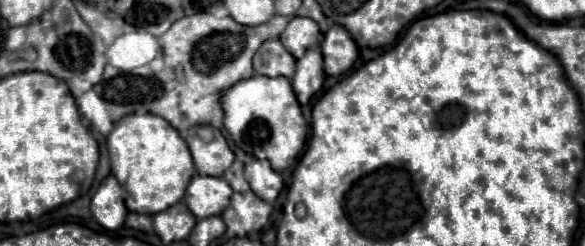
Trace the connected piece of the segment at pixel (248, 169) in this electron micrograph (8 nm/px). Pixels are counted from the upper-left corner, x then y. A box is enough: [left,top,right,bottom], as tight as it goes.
[245,158,283,202]

